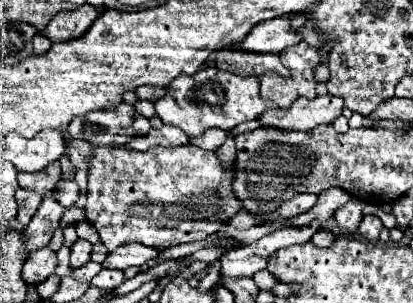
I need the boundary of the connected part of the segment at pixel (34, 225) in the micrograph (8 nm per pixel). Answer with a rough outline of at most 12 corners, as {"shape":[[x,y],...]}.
{"shape":[[45,195],[23,231],[25,257],[47,247],[59,227],[63,207]]}

